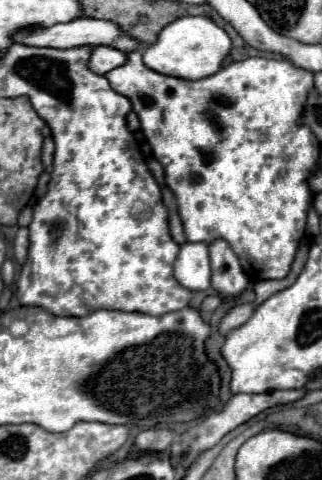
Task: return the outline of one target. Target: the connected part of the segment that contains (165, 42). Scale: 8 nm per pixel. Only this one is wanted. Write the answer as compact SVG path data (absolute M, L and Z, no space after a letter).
M185 16L165 26L155 44L143 52L143 64L159 74L197 80L215 74L231 50L231 38L223 28L203 16Z

